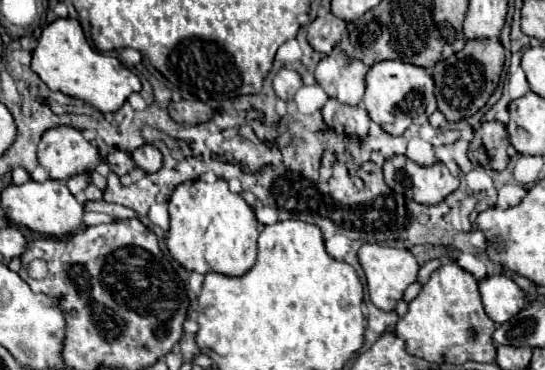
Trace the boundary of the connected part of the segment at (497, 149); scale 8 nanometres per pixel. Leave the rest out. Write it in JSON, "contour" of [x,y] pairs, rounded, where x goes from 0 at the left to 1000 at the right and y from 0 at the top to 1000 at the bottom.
{"contour":[[[890,327],[861,386],[861,419],[890,457],[923,462],[934,441],[930,349],[916,327]]]}

